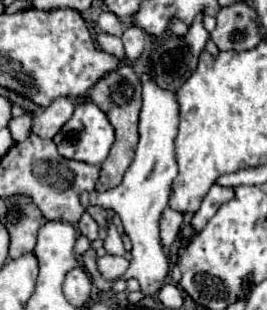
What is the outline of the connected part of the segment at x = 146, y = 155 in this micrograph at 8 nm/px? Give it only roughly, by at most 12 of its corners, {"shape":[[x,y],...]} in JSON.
{"shape":[[151,74],[135,160],[91,192],[133,244],[123,280],[155,294],[169,274],[159,218],[177,176],[179,102]]}

